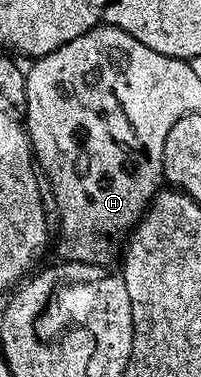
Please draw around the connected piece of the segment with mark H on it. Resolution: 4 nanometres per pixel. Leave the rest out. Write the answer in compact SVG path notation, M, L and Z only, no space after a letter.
M99 26L80 34L80 38L72 38L64 46L52 50L52 54L35 59L31 68L26 72L26 102L24 105L24 127L30 134L30 147L34 149L34 158L45 183L48 192L54 195L54 204L58 207L58 220L56 216L56 232L62 237L58 240L58 252L63 261L76 263L90 263L101 266L109 265L109 260L114 255L119 255L128 233L134 225L142 219L154 197L158 195L164 184L162 175L162 155L164 154L164 137L154 136L154 128L134 128L134 48L138 40L132 38L119 28Z

